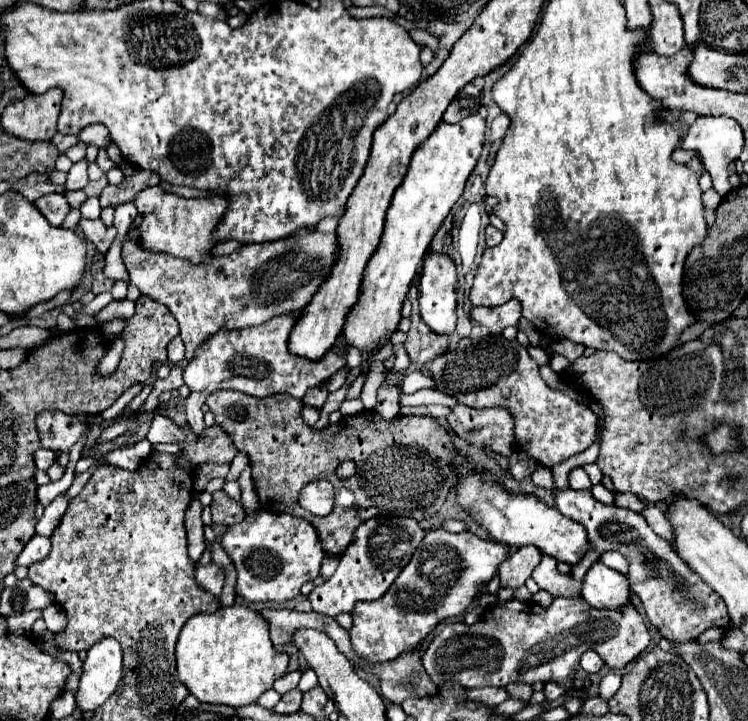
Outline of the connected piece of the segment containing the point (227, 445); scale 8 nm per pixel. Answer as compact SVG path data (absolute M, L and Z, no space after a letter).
M207 427L203 437L199 437L195 443L189 443L183 449L183 455L191 459L193 465L203 465L203 463L227 463L231 461L239 451L235 449L231 437L219 427Z

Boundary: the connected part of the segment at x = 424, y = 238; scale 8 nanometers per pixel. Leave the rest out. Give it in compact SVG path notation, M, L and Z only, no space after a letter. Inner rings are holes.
M481 113L465 117L455 125L441 121L437 129L419 145L419 149L415 149L409 171L401 187L395 191L387 211L381 243L367 263L359 301L351 309L343 327L343 339L347 341L345 347L355 345L359 351L371 351L373 347L389 341L389 337L397 331L403 299L421 269L431 239L455 201L461 197L465 183L479 161L485 143L485 129L487 123Z

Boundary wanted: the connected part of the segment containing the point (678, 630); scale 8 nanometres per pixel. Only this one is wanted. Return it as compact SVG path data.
M557 491L555 503L565 517L583 523L589 533L591 551L583 557L581 563L571 569L573 579L581 579L587 573L589 565L593 565L601 553L619 551L631 563L627 575L631 591L639 595L651 625L657 627L669 643L687 643L701 635L705 629L727 627L727 607L723 605L719 593L707 587L697 573L691 573L691 569L687 569L687 563L675 553L675 549L665 539L655 535L639 513L621 509L617 505L603 505L591 495L591 491Z

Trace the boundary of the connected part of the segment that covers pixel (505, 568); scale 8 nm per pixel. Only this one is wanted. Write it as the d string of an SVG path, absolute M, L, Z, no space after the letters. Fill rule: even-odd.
M527 545L523 549L513 549L509 561L503 561L503 565L499 565L501 587L517 589L517 587L525 585L525 581L533 573L533 569L539 565L541 557L543 555L533 545Z

